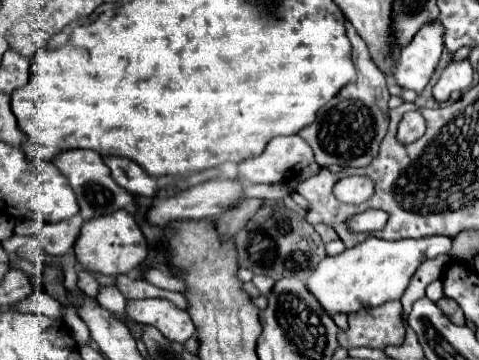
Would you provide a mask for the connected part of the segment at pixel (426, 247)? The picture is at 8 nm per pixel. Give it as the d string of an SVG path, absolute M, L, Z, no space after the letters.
M367 237L363 243L345 249L341 255L325 257L319 263L319 267L311 273L311 277L305 281L305 285L307 291L321 303L327 315L335 313L349 315L361 309L371 309L387 301L399 299L417 265L437 255L447 255L451 243L453 243L451 237L421 237L399 241Z

